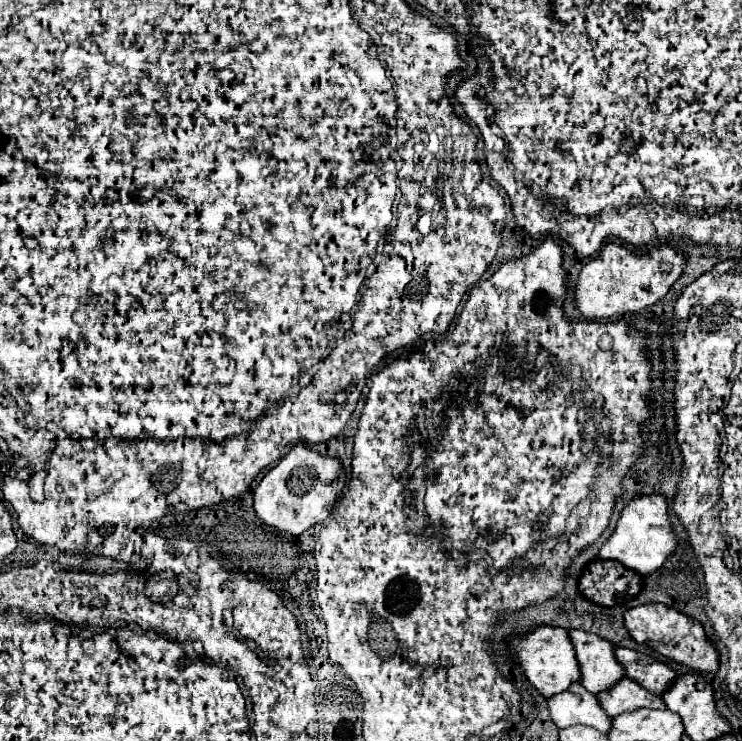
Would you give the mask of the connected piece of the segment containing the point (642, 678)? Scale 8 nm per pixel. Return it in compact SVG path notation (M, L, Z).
M616 646L614 652L618 656L620 666L626 670L626 676L638 682L640 686L644 686L646 690L650 690L652 694L660 696L676 678L676 672L672 668L642 652L620 648L620 646Z

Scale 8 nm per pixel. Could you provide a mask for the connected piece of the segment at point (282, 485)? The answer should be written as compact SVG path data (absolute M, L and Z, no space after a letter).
M296 444L254 488L254 510L264 524L298 536L330 516L344 484L346 476L338 460Z

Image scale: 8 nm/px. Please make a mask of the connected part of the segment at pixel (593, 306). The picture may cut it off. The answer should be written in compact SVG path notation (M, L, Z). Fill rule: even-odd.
M610 242L594 260L582 266L574 288L574 308L586 320L602 320L638 312L658 302L670 290L670 286L682 274L682 266L682 252L668 246L652 252L630 252L628 248Z

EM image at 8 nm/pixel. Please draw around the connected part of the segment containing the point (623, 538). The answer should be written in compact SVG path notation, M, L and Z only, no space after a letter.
M660 494L638 496L624 506L624 510L616 522L616 532L598 550L598 558L616 560L622 566L626 566L638 574L648 574L648 572L658 570L664 564L664 560L674 552L676 542L678 540L672 534L672 528L668 522L664 498Z

